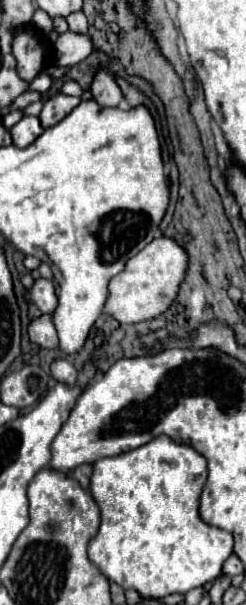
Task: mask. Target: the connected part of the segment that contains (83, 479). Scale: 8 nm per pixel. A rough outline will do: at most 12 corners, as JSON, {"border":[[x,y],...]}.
{"border":[[83,463],[71,471],[71,477],[89,489],[93,473],[91,463]]}

